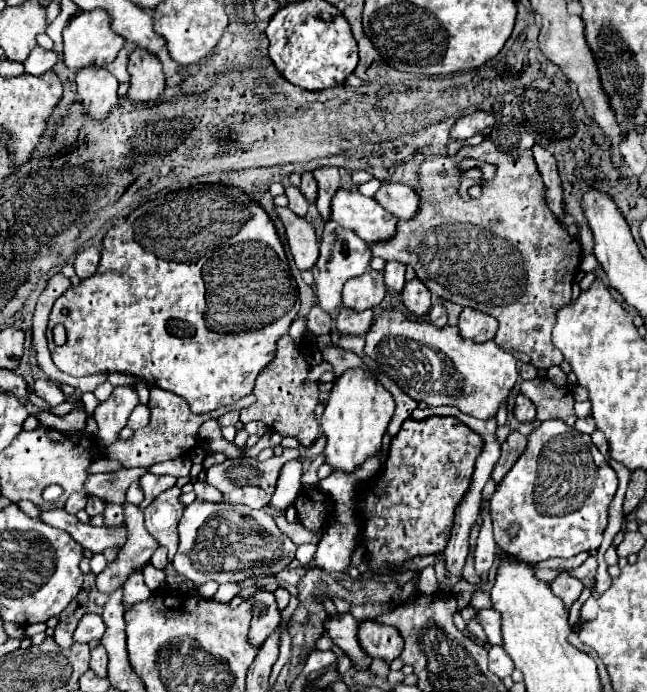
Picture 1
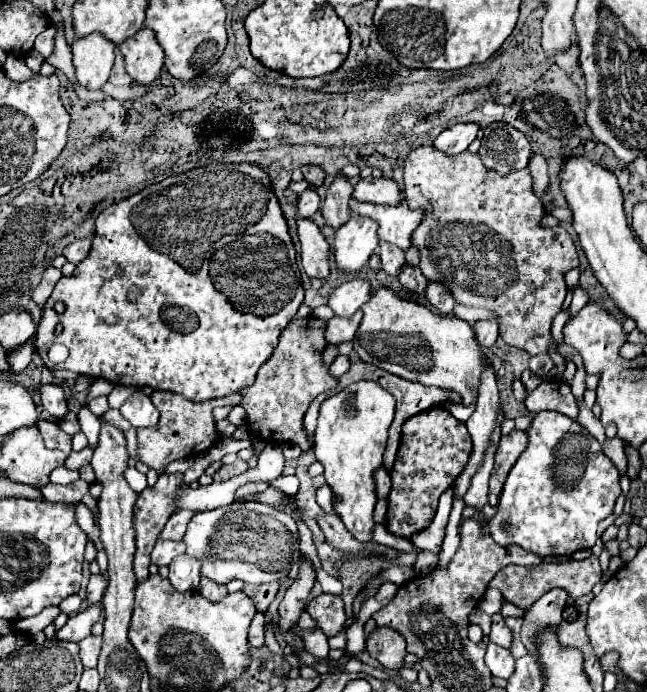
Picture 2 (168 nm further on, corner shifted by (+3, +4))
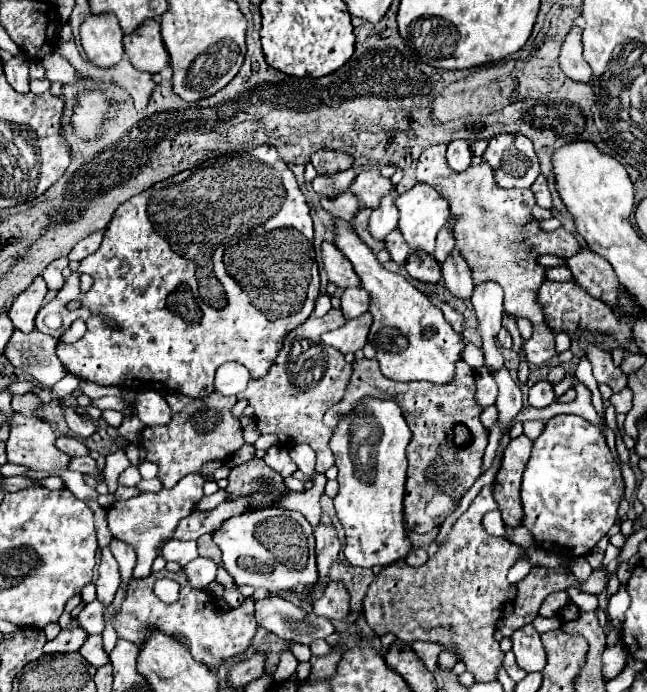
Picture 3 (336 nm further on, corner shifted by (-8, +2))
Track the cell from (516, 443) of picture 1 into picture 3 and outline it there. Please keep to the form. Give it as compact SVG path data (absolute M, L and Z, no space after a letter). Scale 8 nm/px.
M520 435L508 443L502 455L500 469L494 479L494 499L498 503L498 511L502 513L502 521L508 527L520 527L522 521L522 501L520 501L520 483L522 473L526 469L526 461L530 457L532 441L526 435Z

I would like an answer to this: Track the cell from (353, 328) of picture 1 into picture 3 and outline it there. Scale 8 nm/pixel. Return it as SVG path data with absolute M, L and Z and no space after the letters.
M366 311L364 315L348 321L340 329L324 333L322 341L334 349L338 349L342 355L354 353L366 345L366 335L372 325L372 315Z

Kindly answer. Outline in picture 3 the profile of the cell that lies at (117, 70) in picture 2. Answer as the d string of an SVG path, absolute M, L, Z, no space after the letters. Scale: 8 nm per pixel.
M74 39L60 44L56 51L64 56L82 75L95 81L104 81L104 83L114 81L120 87L124 87L132 95L136 111L142 111L148 105L150 95L156 89L156 83L152 81L152 75L134 69L128 59L122 59L116 67L112 67L111 69L99 68L90 61L82 59Z

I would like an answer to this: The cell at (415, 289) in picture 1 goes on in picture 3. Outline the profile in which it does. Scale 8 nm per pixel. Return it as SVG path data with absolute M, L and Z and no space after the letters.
M412 253L406 261L406 271L424 283L436 283L440 279L440 265L432 255Z

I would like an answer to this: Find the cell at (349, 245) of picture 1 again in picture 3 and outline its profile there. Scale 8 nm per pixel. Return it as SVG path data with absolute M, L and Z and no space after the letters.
M386 195L370 215L370 233L376 239L384 239L396 227L398 227L398 209L394 205L394 197Z

